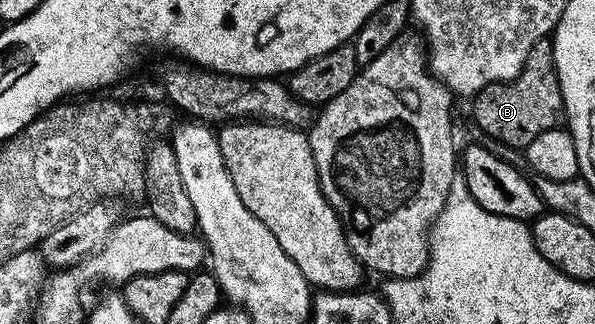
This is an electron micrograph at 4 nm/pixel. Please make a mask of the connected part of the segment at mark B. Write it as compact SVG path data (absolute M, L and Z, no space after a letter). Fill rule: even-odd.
M550 40L538 41L529 51L529 59L525 67L512 79L512 81L499 81L496 85L486 85L480 93L473 98L475 104L475 125L487 137L492 137L492 142L508 145L516 151L526 150L537 135L550 129L558 129L564 124L563 96L561 95L561 83L555 70L555 46Z

